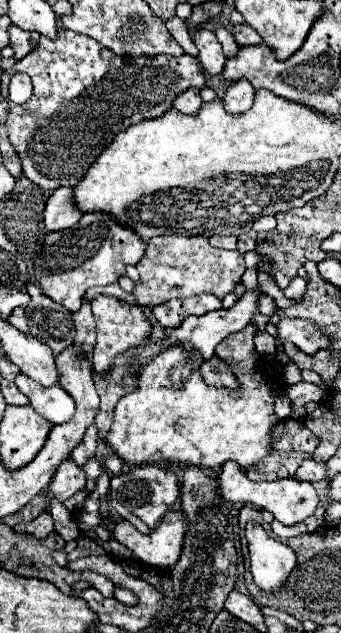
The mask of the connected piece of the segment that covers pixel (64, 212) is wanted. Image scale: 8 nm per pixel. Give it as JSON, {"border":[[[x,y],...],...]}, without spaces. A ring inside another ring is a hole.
{"border":[[[57,188],[45,206],[43,224],[45,232],[59,232],[73,228],[81,218],[81,212],[73,204],[73,190],[71,188]]]}

